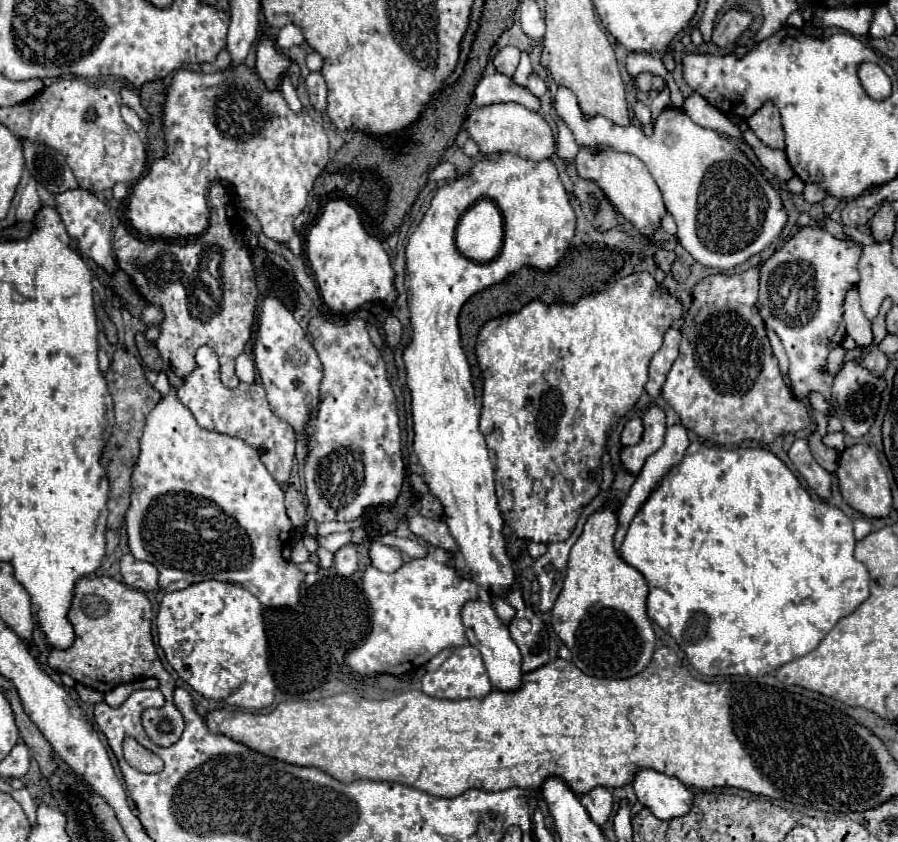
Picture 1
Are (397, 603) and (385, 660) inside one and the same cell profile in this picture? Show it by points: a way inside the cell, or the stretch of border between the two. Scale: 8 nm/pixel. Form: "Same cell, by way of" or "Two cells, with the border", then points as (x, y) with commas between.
Same cell, by way of (396, 657)

